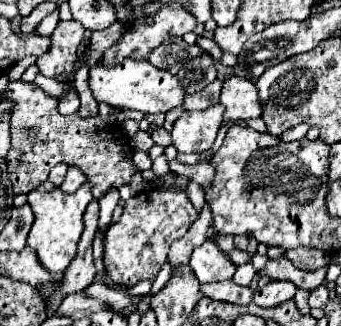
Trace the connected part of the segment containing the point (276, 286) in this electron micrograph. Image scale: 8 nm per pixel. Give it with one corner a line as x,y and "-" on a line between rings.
271,281
267,287
263,287
255,293
253,303
259,307
275,307
275,305
281,305
281,303
293,299
295,293
297,293
297,289
289,281

